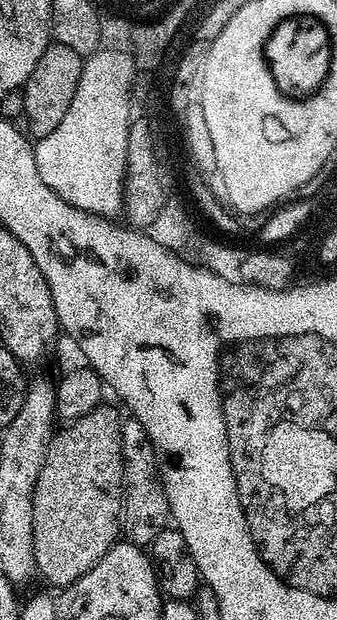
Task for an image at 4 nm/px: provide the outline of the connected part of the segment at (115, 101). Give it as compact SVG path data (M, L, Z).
M100 49L97 53L88 55L81 67L81 79L75 83L73 99L67 108L68 115L63 116L63 124L59 124L55 132L40 139L35 146L35 160L39 176L43 176L43 184L47 184L47 188L51 188L63 200L67 200L67 204L107 219L117 216L113 214L120 215L123 210L127 136L131 121L129 102L131 103L133 88L133 61L130 55L119 51Z

